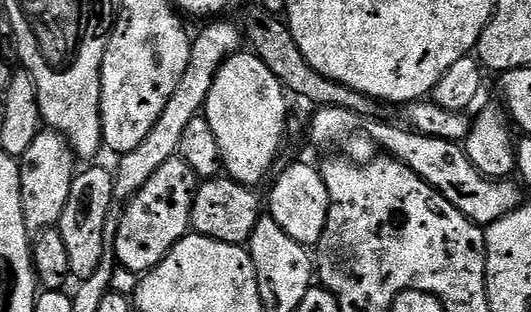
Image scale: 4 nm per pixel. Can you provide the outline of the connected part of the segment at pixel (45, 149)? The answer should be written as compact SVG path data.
M43 130L31 142L27 154L19 157L21 165L21 205L23 222L30 234L57 228L61 223L63 206L71 194L71 182L79 171L78 157L73 155L72 146L65 137L52 130Z

